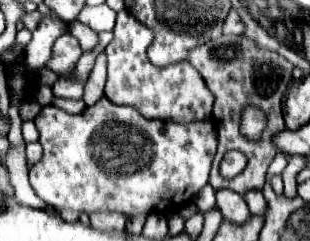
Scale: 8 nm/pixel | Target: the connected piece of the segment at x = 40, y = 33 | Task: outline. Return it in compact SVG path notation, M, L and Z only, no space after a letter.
M42 16L38 28L32 32L30 44L26 46L26 64L28 64L28 68L34 68L34 72L40 70L46 64L46 60L50 58L50 50L52 50L54 40L58 36L62 36L64 32L68 32L68 26L62 20Z

